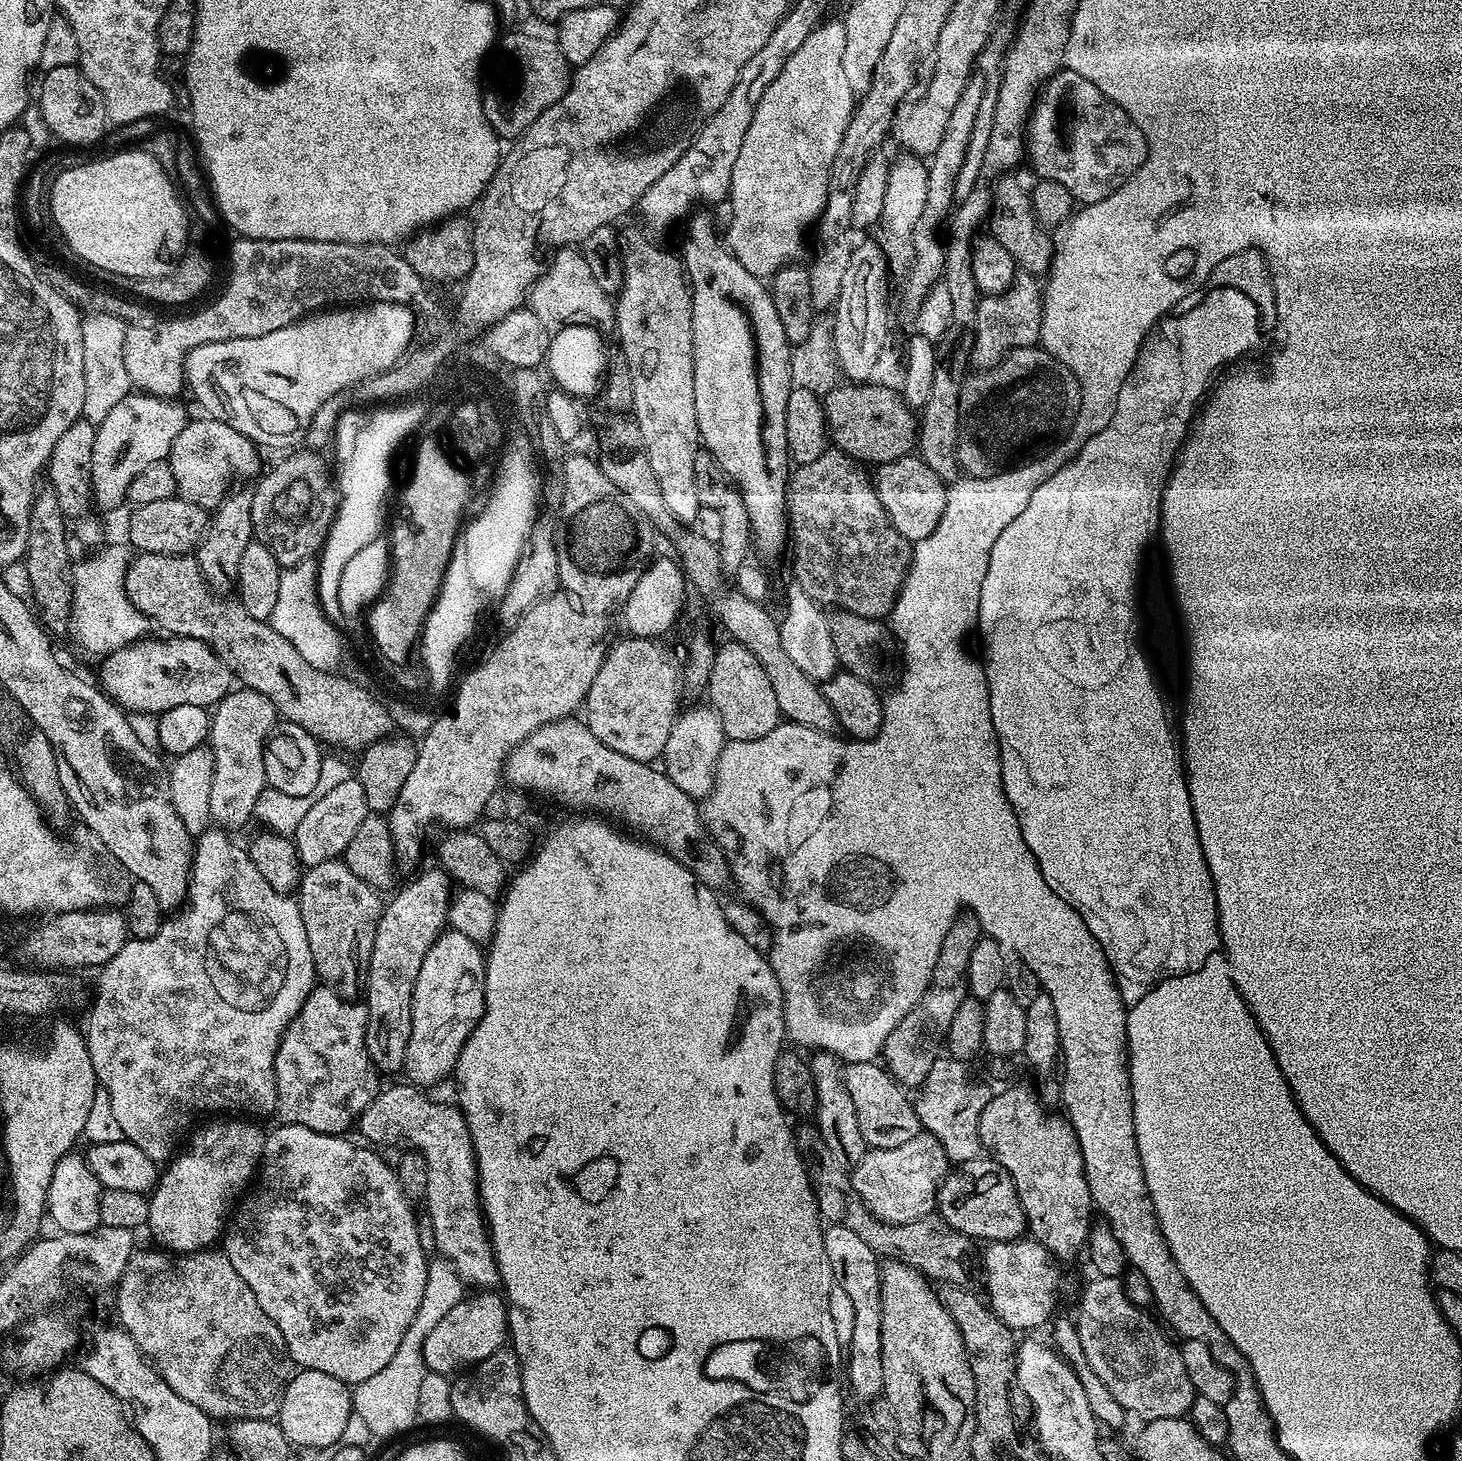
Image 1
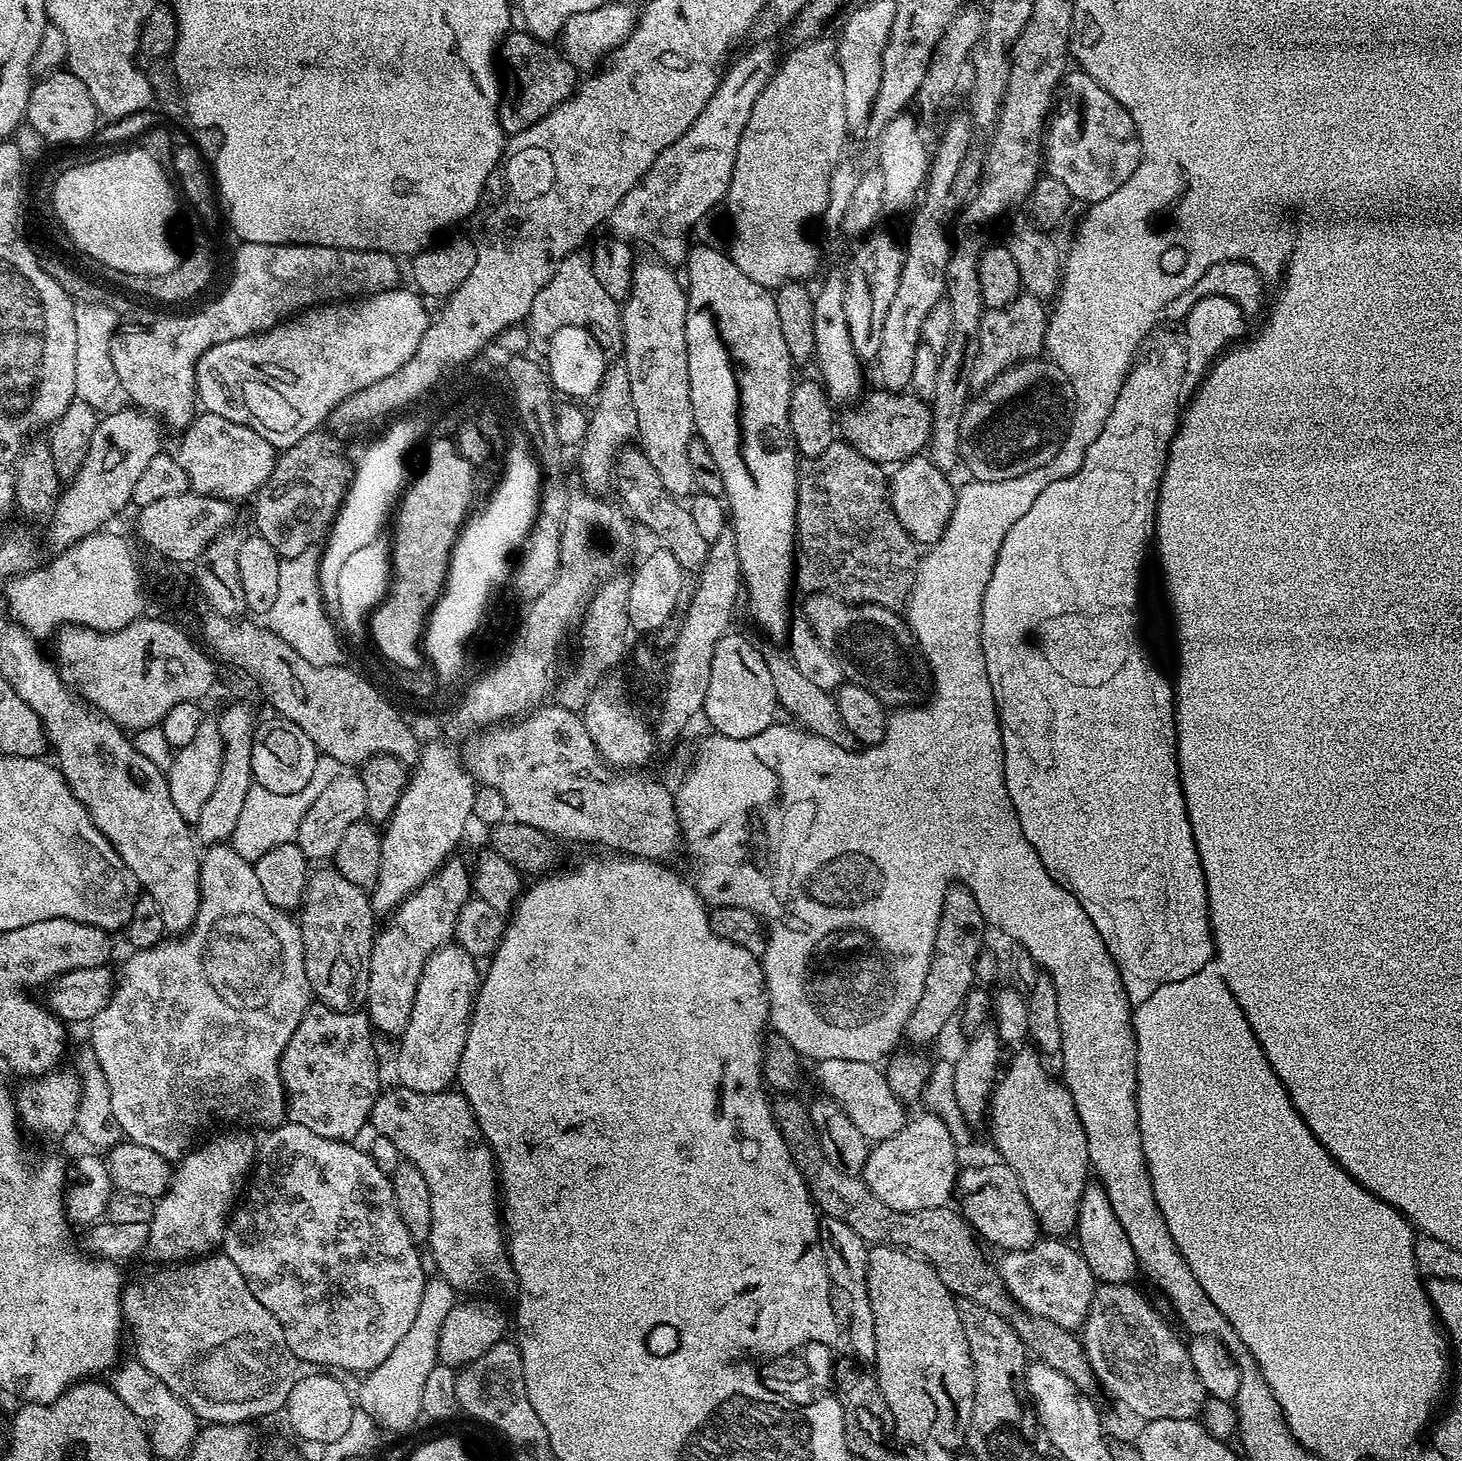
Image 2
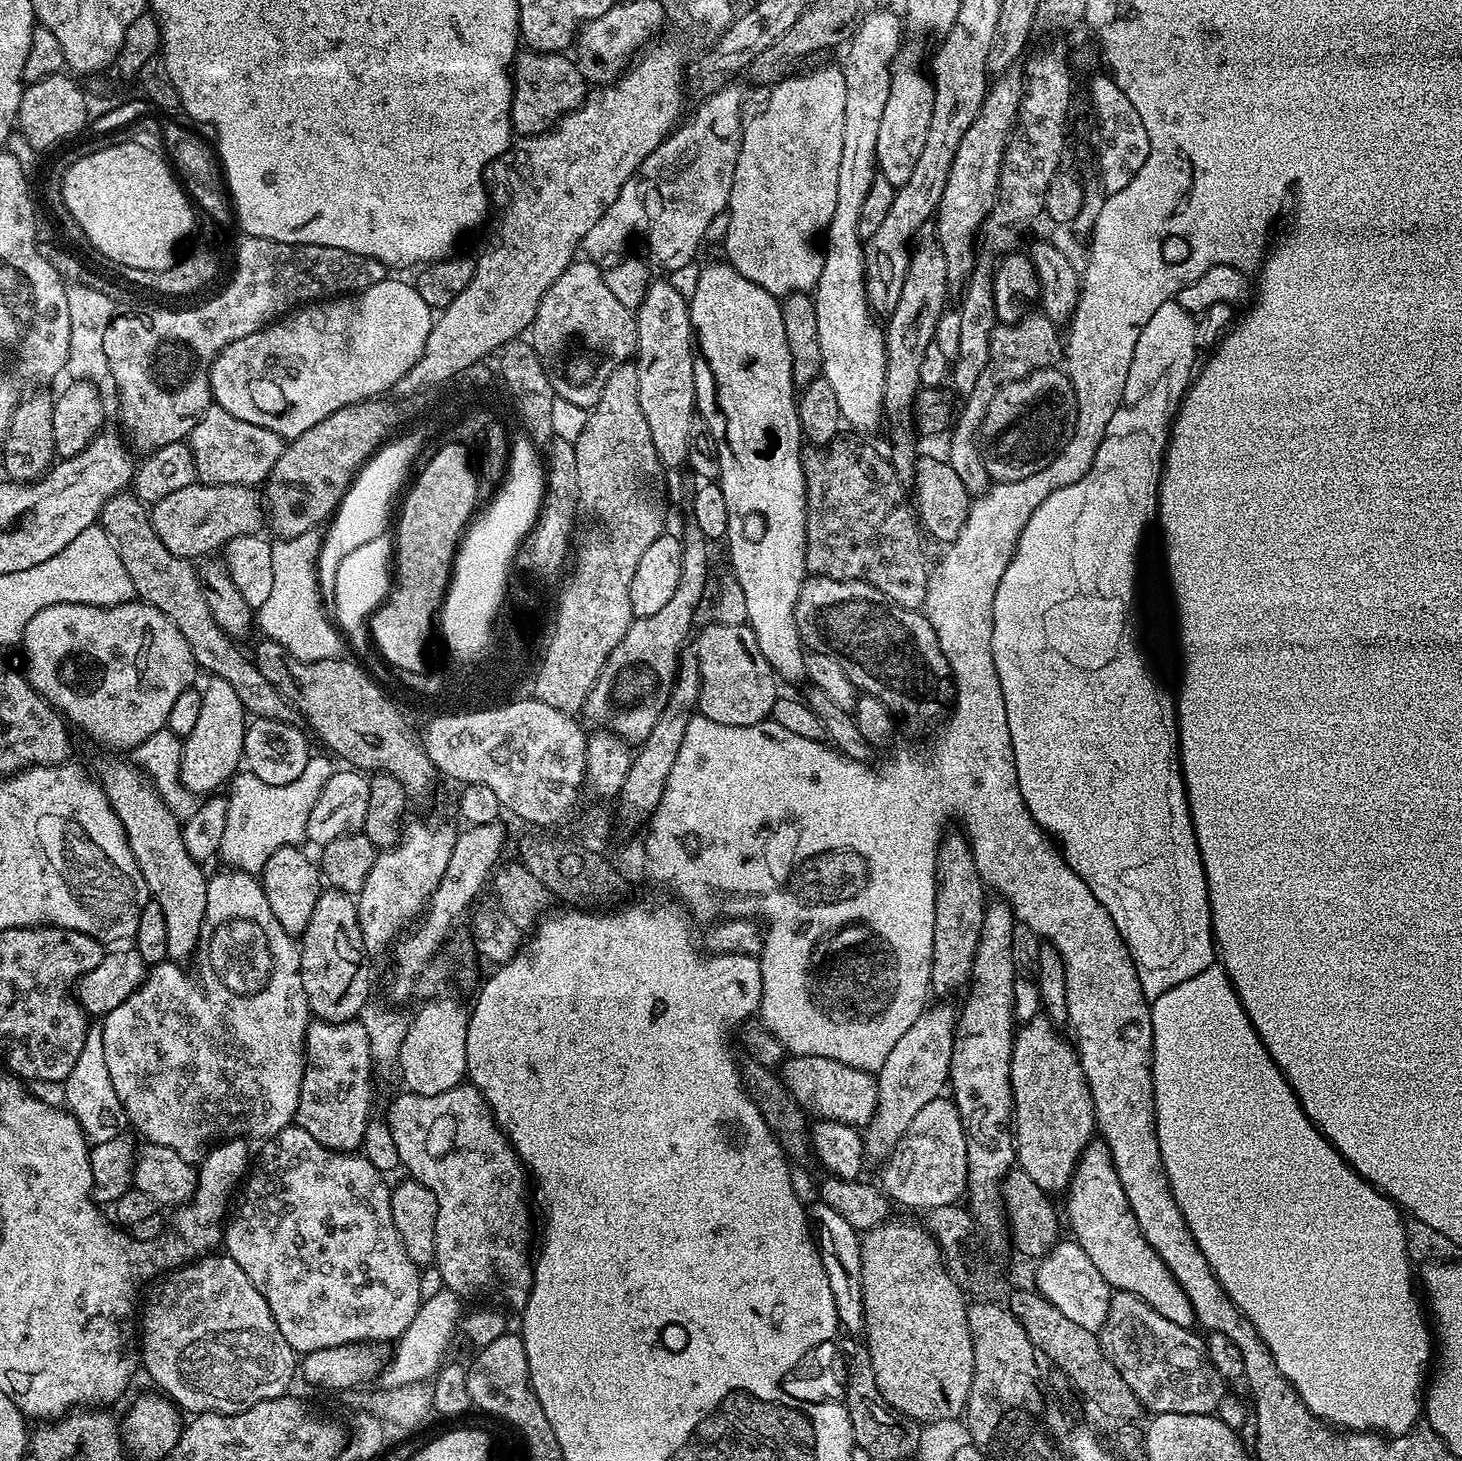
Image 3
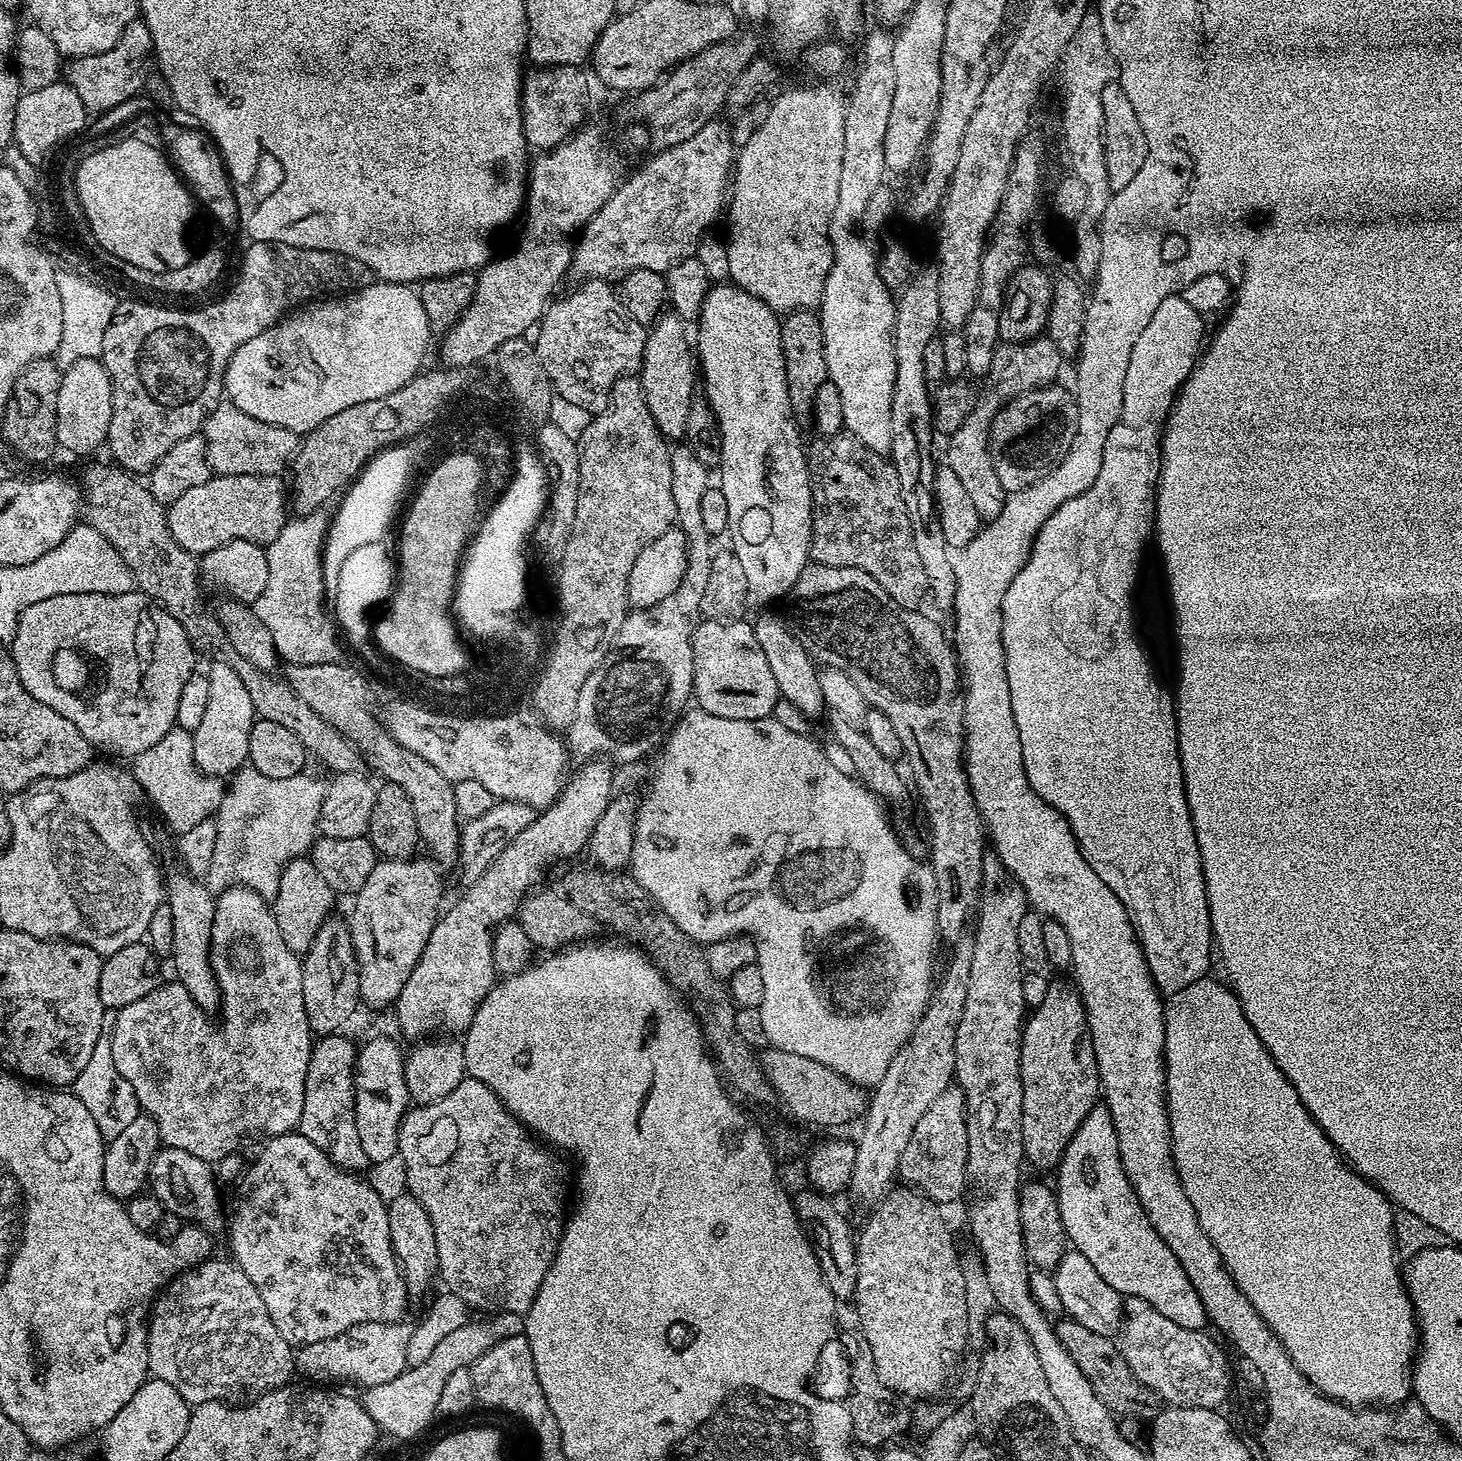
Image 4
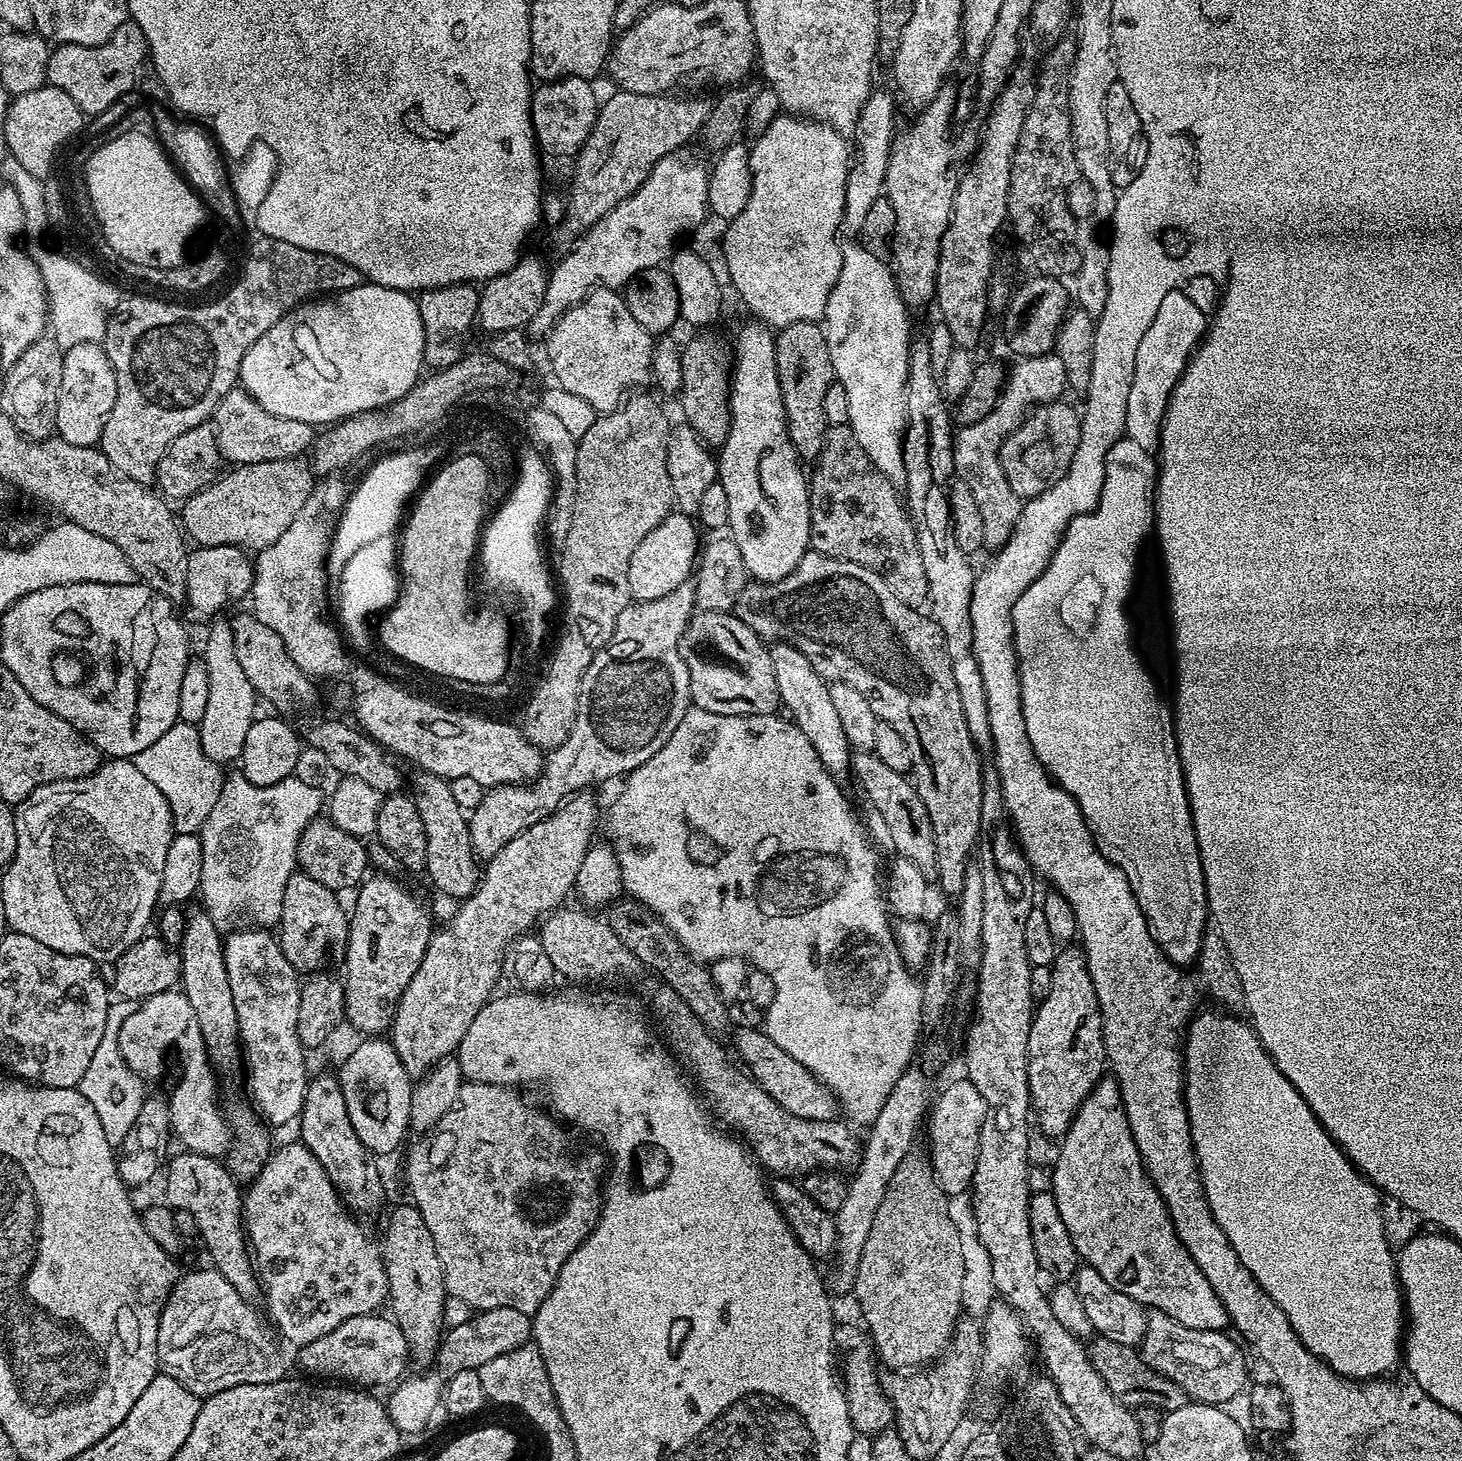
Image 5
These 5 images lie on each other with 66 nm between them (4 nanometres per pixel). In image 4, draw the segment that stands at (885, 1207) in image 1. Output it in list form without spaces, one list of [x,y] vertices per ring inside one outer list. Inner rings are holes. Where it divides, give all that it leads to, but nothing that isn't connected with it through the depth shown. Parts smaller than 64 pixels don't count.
[[[951,1086],[938,1095],[914,1126],[906,1150],[902,1150],[898,1176],[907,1187],[916,1189],[937,1205],[945,1206],[965,1195],[967,1161],[968,1103],[959,1086]]]

